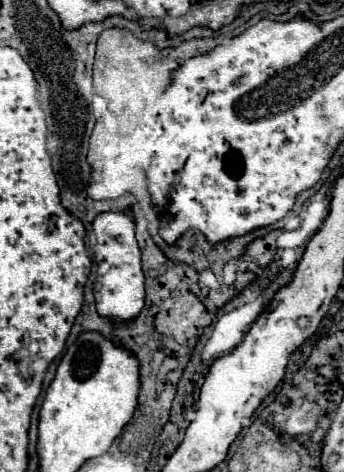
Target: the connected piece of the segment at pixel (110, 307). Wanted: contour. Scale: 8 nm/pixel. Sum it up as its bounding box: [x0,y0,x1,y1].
[92,212,144,322]

